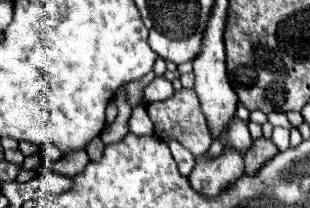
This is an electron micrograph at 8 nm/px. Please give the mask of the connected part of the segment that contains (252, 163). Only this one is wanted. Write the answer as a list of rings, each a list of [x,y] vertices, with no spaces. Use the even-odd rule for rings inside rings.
[[[266,138],[254,140],[254,146],[244,154],[244,166],[246,166],[244,174],[248,174],[248,176],[256,174],[260,170],[260,166],[266,164],[266,160],[270,160],[276,154],[278,154],[278,150],[274,148],[272,140],[266,140]]]

